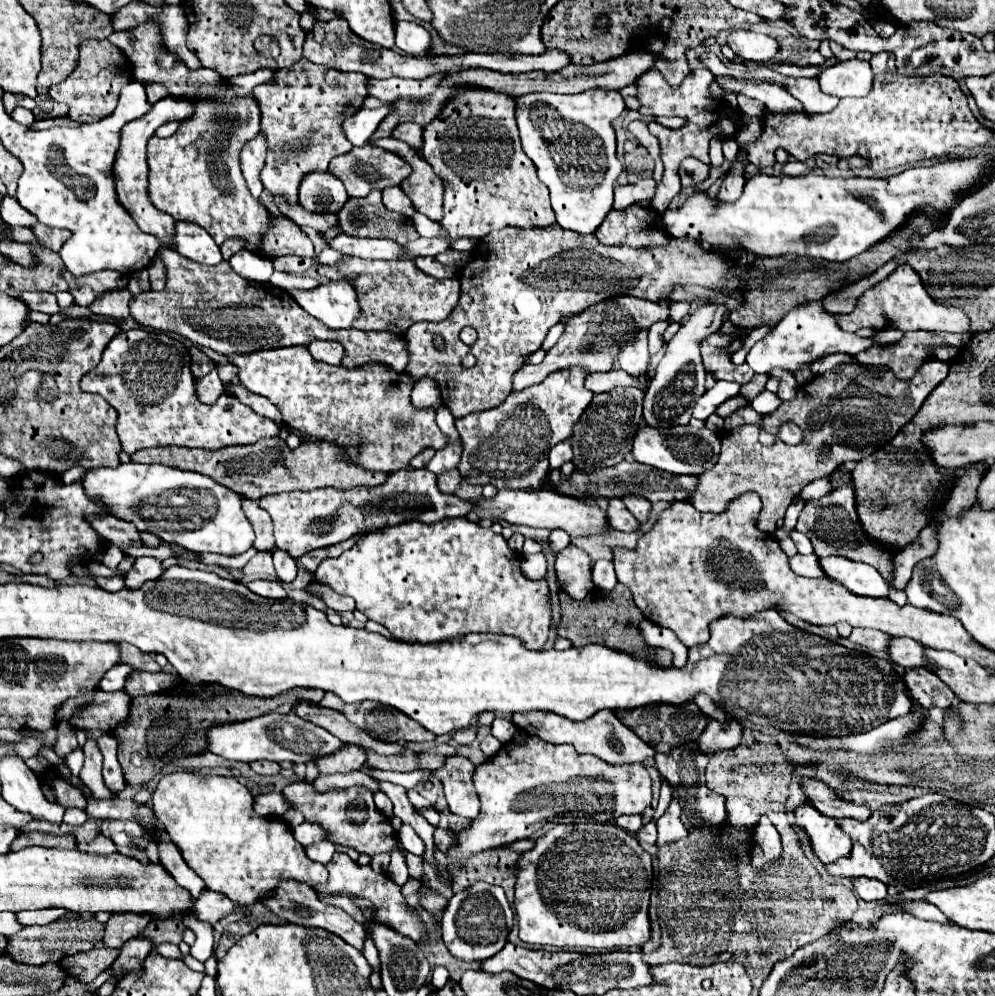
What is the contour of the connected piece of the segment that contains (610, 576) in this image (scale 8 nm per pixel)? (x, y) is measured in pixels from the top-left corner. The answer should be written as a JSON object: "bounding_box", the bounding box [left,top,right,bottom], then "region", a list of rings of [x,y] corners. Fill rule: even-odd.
{"bounding_box":[592,559,618,589],"region":[[[598,559],[592,567],[592,579],[596,583],[596,587],[600,589],[614,589],[618,579],[616,579],[616,571],[614,571],[614,563],[608,559]]]}

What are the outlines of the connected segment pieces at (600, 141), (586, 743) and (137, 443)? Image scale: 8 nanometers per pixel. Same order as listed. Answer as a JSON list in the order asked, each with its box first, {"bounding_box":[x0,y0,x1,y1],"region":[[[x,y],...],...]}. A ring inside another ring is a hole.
[{"bounding_box":[516,89,626,233],"region":[[[588,89],[576,95],[550,95],[550,93],[528,93],[516,101],[516,123],[520,129],[522,149],[534,161],[538,177],[550,189],[552,209],[560,227],[576,233],[594,233],[596,227],[604,221],[612,210],[614,202],[614,183],[622,171],[622,163],[616,157],[616,135],[612,121],[624,113],[626,105],[620,91],[606,89]],[[602,159],[608,159],[608,165],[602,165]],[[572,191],[578,193],[578,205],[568,205]]]},{"bounding_box":[512,711,656,765],"region":[[[546,711],[520,713],[520,715],[514,715],[512,721],[520,731],[524,731],[528,735],[538,735],[540,739],[546,739],[548,743],[570,743],[570,745],[574,745],[574,749],[578,753],[596,755],[598,759],[602,759],[610,765],[644,763],[646,759],[652,759],[656,755],[656,751],[648,743],[644,743],[638,735],[628,731],[628,727],[624,727],[612,711],[598,711],[596,715],[592,715],[592,719],[586,719],[580,723],[564,719],[556,713],[546,713]]]},{"bounding_box":[80,327,278,455],"region":[[[142,327],[120,331],[104,349],[102,361],[82,377],[80,389],[100,393],[116,407],[120,415],[116,431],[122,451],[128,455],[146,447],[166,445],[222,449],[278,435],[278,427],[270,419],[256,415],[232,395],[222,393],[214,405],[204,405],[196,393],[196,377],[192,377],[190,371],[186,345],[164,333]]]}]

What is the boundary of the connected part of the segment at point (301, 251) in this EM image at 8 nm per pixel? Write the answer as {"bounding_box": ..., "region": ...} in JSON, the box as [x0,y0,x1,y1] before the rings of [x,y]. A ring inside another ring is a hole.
{"bounding_box":[260,215,314,259],"region":[[[270,215],[268,231],[260,237],[260,253],[270,259],[282,255],[314,257],[314,245],[290,217]]]}

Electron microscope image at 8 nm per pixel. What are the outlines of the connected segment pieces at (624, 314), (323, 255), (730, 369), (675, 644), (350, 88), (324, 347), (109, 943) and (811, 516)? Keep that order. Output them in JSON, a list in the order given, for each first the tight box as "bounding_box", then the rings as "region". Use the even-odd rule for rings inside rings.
[{"bounding_box":[512,297,668,391],"region":[[[612,297],[602,303],[596,303],[588,307],[586,311],[572,315],[568,319],[562,319],[564,333],[558,339],[558,343],[546,351],[546,357],[540,365],[524,365],[518,369],[512,377],[512,389],[522,391],[534,383],[540,383],[550,373],[570,367],[582,367],[588,371],[610,371],[614,365],[614,359],[618,357],[620,347],[626,343],[632,343],[640,331],[650,329],[654,323],[664,321],[668,317],[668,305],[652,303],[648,299],[636,299],[636,297]]]},{"bounding_box":[312,247,342,265],"region":[[[331,247],[325,248],[316,258],[312,258],[312,264],[315,260],[325,265],[335,265],[342,258],[342,254]]]},{"bounding_box":[702,335,752,383],"region":[[[710,335],[704,343],[702,343],[702,361],[706,371],[712,371],[716,379],[726,379],[726,381],[736,381],[736,383],[748,383],[752,379],[752,371],[750,367],[742,365],[736,367],[730,363],[730,355],[722,353],[720,349],[726,347],[730,341],[730,337],[726,335]]]},{"bounding_box":[640,619,688,667],"region":[[[644,619],[640,623],[640,633],[642,637],[646,639],[646,643],[650,647],[660,647],[660,649],[666,649],[672,653],[674,661],[672,665],[674,667],[682,667],[686,663],[686,657],[688,657],[688,649],[676,639],[676,635],[670,631],[670,629],[664,629],[664,627],[658,627],[654,625],[652,621]]]},{"bounding_box":[252,57,368,207],"region":[[[302,57],[292,67],[276,69],[272,81],[254,87],[252,95],[262,111],[262,135],[268,143],[266,165],[260,175],[266,191],[284,195],[286,205],[296,207],[304,175],[314,171],[324,173],[332,157],[352,149],[342,125],[348,115],[356,113],[352,99],[362,99],[364,105],[364,99],[368,97],[366,81],[368,77],[362,73],[342,73],[314,65]]]},{"bounding_box":[308,339,344,365],"region":[[[314,339],[310,341],[308,349],[312,351],[312,355],[328,365],[340,365],[342,363],[342,357],[344,357],[344,347],[340,347],[340,343],[336,341],[320,341],[320,339]]]},{"bounding_box":[104,915,148,949],"region":[[[110,915],[104,927],[104,947],[120,949],[128,939],[140,937],[142,929],[148,925],[148,917],[144,915]]]},{"bounding_box":[796,485,896,585],"region":[[[844,485],[840,489],[834,489],[830,495],[824,495],[824,499],[814,499],[814,501],[806,501],[800,519],[796,523],[796,529],[800,533],[804,533],[814,547],[814,553],[818,557],[830,557],[830,555],[840,555],[852,561],[864,561],[870,563],[872,567],[876,567],[888,585],[892,585],[894,581],[894,557],[896,557],[896,549],[892,547],[882,547],[882,543],[872,543],[872,539],[868,537],[868,533],[864,531],[858,513],[856,513],[856,497],[854,497],[854,487],[852,485]],[[870,545],[874,545],[874,549],[878,551],[876,555],[870,555]]]}]

